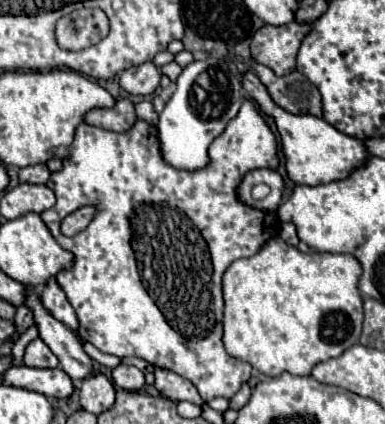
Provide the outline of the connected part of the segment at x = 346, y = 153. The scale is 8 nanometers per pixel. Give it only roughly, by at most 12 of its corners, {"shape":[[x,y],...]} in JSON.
{"shape":[[253,72],[243,88],[275,120],[293,184],[343,180],[365,162],[359,138],[289,114]]}

